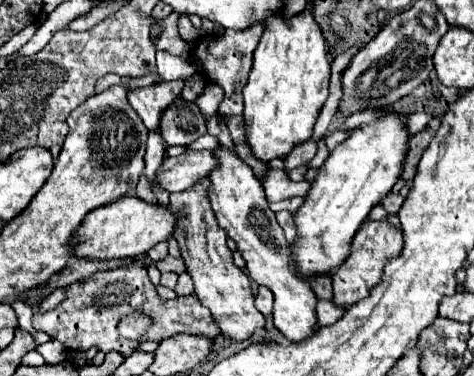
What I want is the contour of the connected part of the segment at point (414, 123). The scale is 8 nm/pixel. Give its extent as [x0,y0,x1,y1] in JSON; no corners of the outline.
[408,112,434,136]

